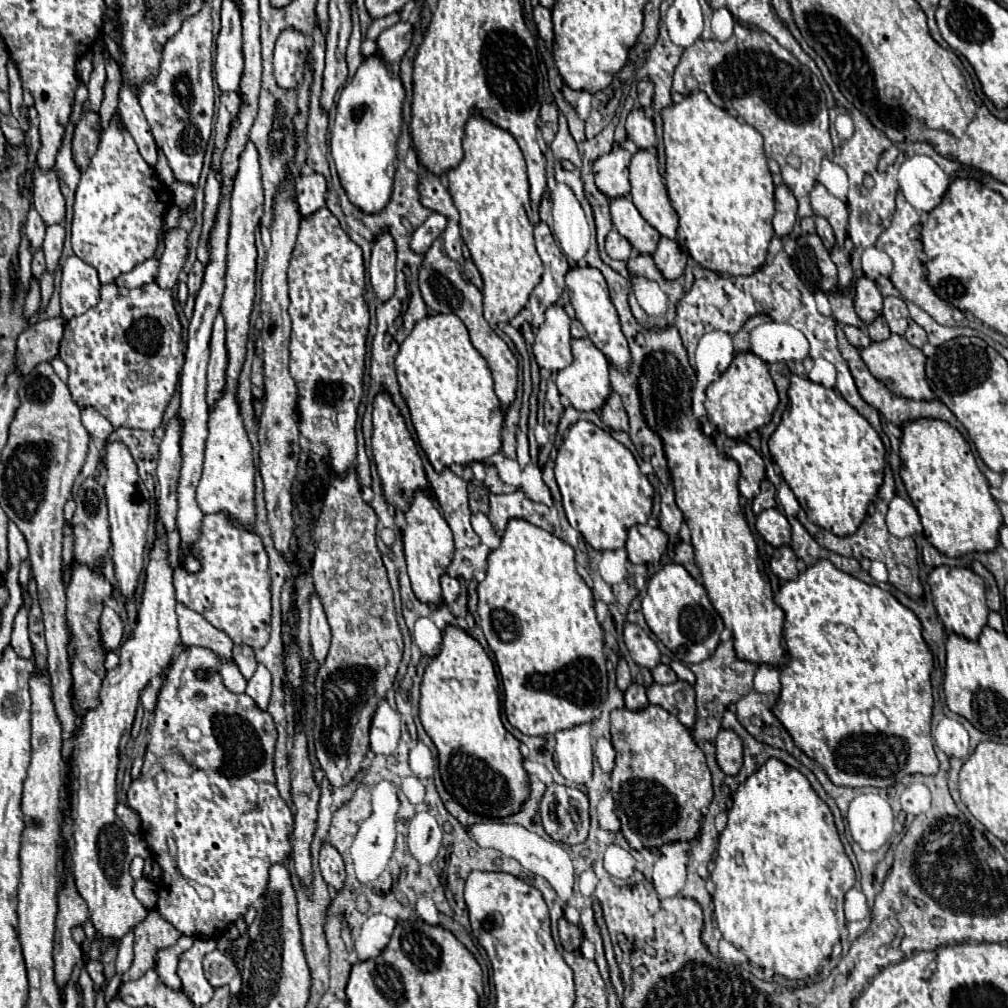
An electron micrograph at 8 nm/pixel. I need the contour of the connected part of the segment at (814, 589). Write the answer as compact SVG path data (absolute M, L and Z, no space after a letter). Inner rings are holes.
M817 560L813 566L807 566L797 580L783 582L781 590L775 594L775 604L785 612L785 626L783 626L783 640L785 640L785 664L779 668L781 672L781 692L777 694L777 718L785 730L789 730L793 742L811 758L815 760L829 780L839 786L877 786L889 788L905 774L937 774L939 760L933 750L931 742L931 710L933 710L933 694L931 694L931 670L933 670L933 656L921 636L921 622L919 618L905 608L891 592L885 592L877 586L865 584L851 574L841 572L829 560Z

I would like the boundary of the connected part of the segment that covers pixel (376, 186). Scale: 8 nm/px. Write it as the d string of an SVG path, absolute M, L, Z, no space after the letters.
M379 52L363 58L359 70L341 90L337 120L331 132L331 154L339 180L353 204L363 212L379 212L391 198L397 138L401 132L401 108L405 88Z

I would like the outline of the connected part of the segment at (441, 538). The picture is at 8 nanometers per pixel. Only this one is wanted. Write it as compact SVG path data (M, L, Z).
M417 490L413 494L413 500L409 504L409 510L405 512L405 530L403 530L403 544L405 544L405 560L409 578L413 584L413 592L419 600L427 604L437 604L441 600L441 586L439 578L447 570L451 558L453 558L453 536L447 520L443 518L441 510L435 504L435 498L431 494L425 494Z

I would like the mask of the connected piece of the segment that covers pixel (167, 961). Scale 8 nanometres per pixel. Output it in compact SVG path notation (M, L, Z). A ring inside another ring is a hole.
M181 936L181 944L175 944L171 948L161 948L155 956L155 970L161 976L161 980L173 988L173 990L181 990L181 980L177 976L177 956L185 950L189 950L193 946L195 938L193 936Z

